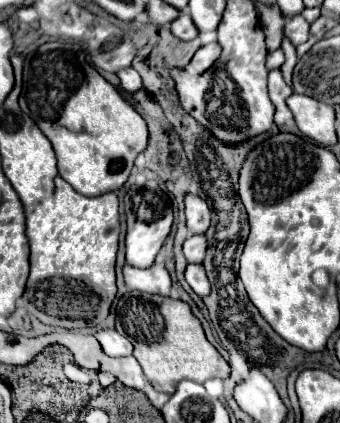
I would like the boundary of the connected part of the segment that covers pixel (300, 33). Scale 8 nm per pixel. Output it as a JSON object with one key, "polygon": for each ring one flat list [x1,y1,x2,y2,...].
{"polygon":[[292,16,286,20,284,36,292,42,292,46,298,46,308,40,308,28,310,28,310,24,302,16]]}

